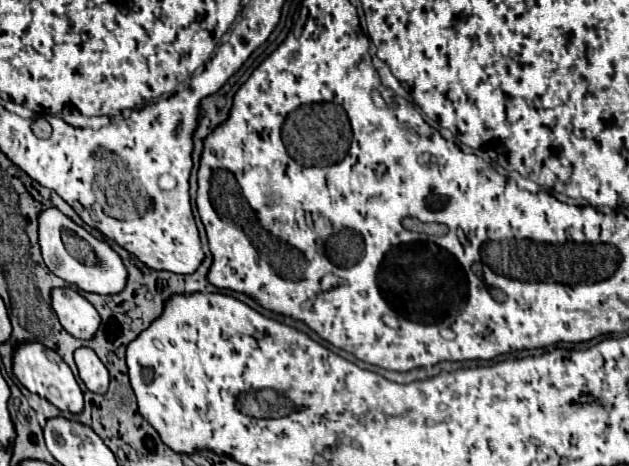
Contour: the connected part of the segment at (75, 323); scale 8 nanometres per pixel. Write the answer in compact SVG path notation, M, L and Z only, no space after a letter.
M53 288L51 306L61 326L75 338L87 340L95 334L101 324L97 310L73 288Z

